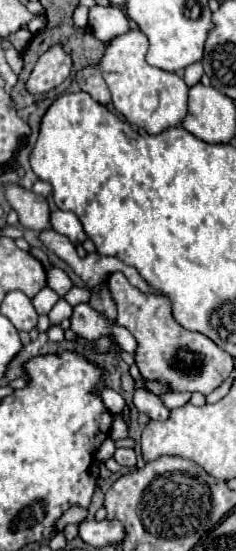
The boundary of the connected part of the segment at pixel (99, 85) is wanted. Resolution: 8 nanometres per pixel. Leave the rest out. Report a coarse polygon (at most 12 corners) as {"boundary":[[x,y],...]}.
{"boundary":[[99,64],[79,70],[75,80],[99,104],[109,104],[111,92]]}

